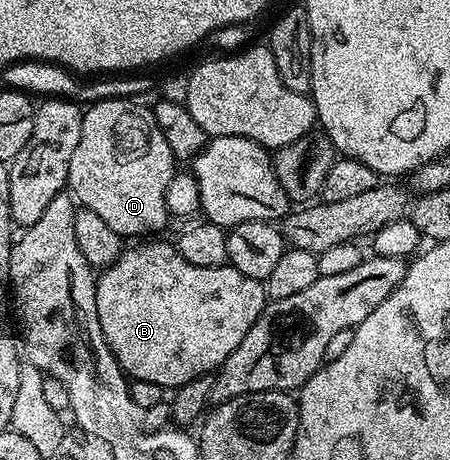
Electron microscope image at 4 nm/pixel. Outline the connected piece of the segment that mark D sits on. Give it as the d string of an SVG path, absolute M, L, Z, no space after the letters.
M110 99L94 101L84 110L83 131L79 135L79 144L75 146L75 155L71 155L67 189L82 209L95 211L111 231L115 231L122 239L145 239L166 228L171 218L169 201L165 196L169 193L169 184L173 181L173 165L175 158L171 155L171 147L167 147L167 139L163 139L163 131L159 131L159 123L155 123L153 110L147 104L136 105L133 99Z

